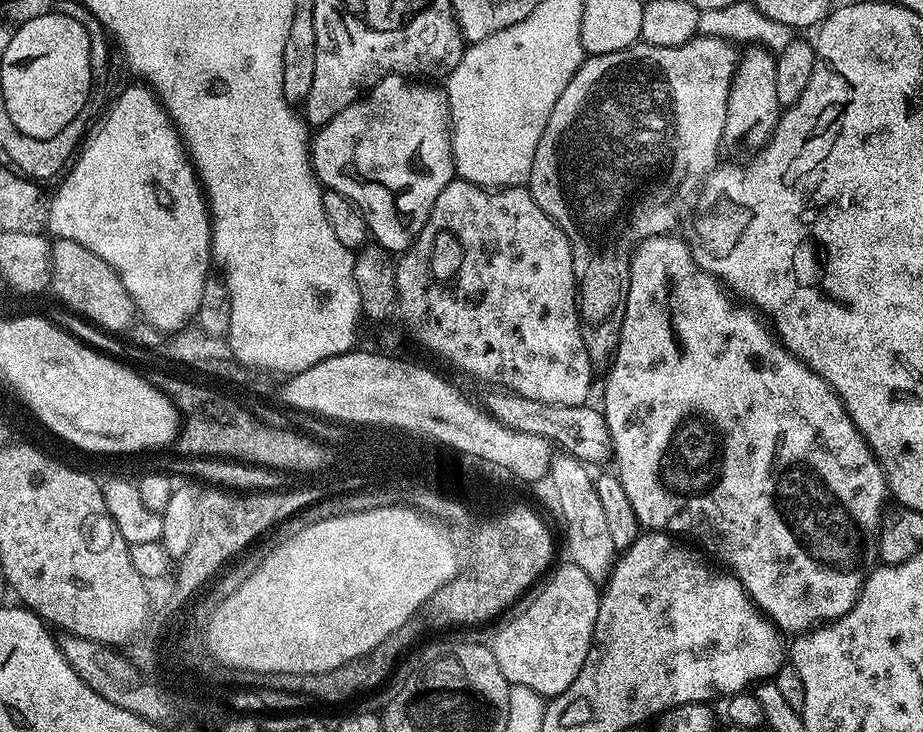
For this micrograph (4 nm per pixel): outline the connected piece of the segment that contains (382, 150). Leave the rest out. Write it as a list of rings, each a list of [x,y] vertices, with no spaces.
[[[402,76],[382,78],[346,110],[334,114],[330,122],[319,125],[310,140],[310,159],[317,180],[327,191],[342,194],[362,210],[371,239],[390,254],[407,252],[432,217],[438,194],[454,179],[448,93],[432,84]]]

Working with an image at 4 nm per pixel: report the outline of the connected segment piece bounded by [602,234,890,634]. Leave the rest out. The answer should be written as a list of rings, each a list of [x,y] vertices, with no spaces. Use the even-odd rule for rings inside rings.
[[[669,234],[650,238],[640,245],[632,260],[626,318],[622,318],[620,341],[607,365],[608,377],[604,380],[602,403],[602,418],[608,427],[612,456],[616,460],[614,473],[630,500],[641,529],[697,540],[717,560],[717,565],[728,567],[725,569],[736,577],[745,595],[781,633],[804,634],[821,622],[833,622],[845,616],[855,606],[872,569],[877,567],[880,525],[886,515],[884,499],[887,501],[890,496],[888,483],[871,446],[858,426],[854,426],[838,393],[824,381],[823,376],[794,355],[755,307],[733,298],[725,285],[701,267],[693,249],[691,252],[678,237]]]

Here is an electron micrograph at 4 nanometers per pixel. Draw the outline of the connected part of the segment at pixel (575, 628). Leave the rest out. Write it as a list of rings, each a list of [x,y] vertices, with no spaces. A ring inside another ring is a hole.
[[[567,562],[561,564],[561,568],[553,567],[547,573],[546,579],[539,585],[540,589],[537,587],[531,594],[523,597],[522,603],[512,612],[517,611],[513,616],[505,615],[499,621],[500,629],[497,630],[496,637],[490,640],[494,662],[498,662],[498,670],[502,670],[509,685],[526,686],[542,698],[562,694],[562,690],[566,690],[570,682],[574,682],[574,678],[578,678],[578,670],[582,670],[586,654],[592,645],[600,605],[601,589],[597,581],[592,580],[590,574],[582,570],[582,566],[574,566]]]

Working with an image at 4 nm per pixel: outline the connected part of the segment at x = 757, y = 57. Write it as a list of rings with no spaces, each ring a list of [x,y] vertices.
[[[759,46],[749,47],[747,52],[732,80],[723,147],[756,154],[767,149],[768,141],[776,133],[782,109],[778,102],[778,82],[774,82],[777,57]]]

